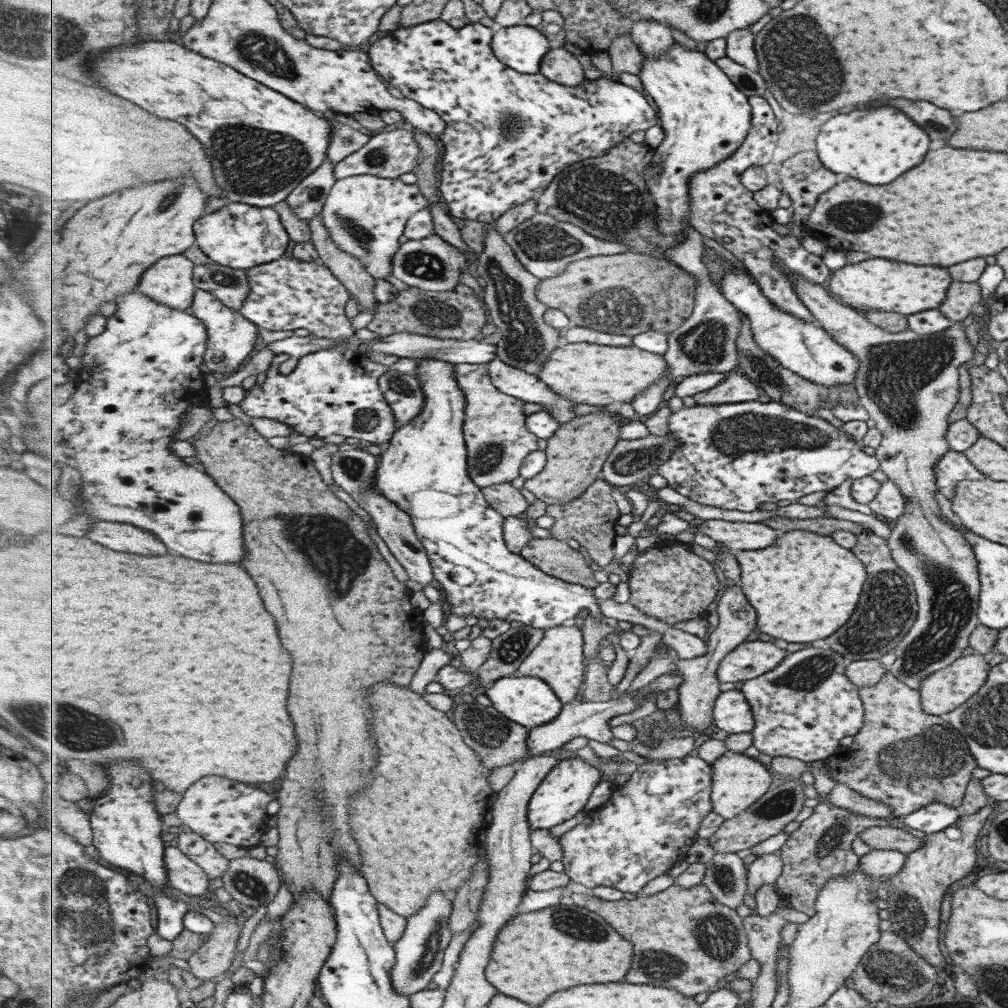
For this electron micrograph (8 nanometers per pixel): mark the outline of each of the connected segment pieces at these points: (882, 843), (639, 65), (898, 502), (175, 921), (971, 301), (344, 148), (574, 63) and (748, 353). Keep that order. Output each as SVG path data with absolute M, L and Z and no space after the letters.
M872 826L860 832L860 840L873 849L897 851L904 855L923 846L923 841L904 829Z
M623 34L613 38L612 49L608 51L611 59L611 72L609 73L612 80L619 78L621 72L628 72L639 75L643 72L646 57L635 44L632 36Z
M887 478L879 484L876 495L866 505L875 515L892 522L903 513L905 498L901 496L901 490Z
M156 895L153 898L157 901L157 934L173 942L185 930L184 918L189 912L188 904L167 896Z
M953 282L947 288L945 300L939 312L951 323L962 321L980 301L980 289L976 282Z
M333 119L330 122L333 135L329 143L328 159L331 159L333 163L340 163L347 156L361 150L373 137L373 135L363 134L360 130L351 128L349 124Z
M557 47L549 52L541 66L541 74L553 79L553 82L567 86L579 86L585 82L583 64L565 47Z
M741 313L741 317L744 320L744 324L741 336L737 340L739 364L737 364L736 370L752 379L772 401L787 403L788 406L795 407L797 410L804 411L805 414L812 416L817 416L815 411L817 408L831 410L845 400L849 400L854 406L859 405L855 387L851 384L841 384L837 388L833 388L833 386L831 388L829 386L817 386L815 382L809 382L809 379L803 378L797 372L781 366L781 362L777 362L777 358L773 358L771 354L761 350L761 346L757 344L754 338L752 323L746 318L745 314Z

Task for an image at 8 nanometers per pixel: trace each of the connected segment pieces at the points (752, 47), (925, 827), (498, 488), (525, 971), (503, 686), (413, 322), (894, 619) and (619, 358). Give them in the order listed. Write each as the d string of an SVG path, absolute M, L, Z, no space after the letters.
M749 28L735 30L727 38L727 56L734 62L759 72L760 61L756 51L756 35Z
M931 803L903 816L902 822L909 828L931 834L951 826L959 818L960 815L956 808L945 804Z
M511 482L491 485L483 489L485 497L493 507L506 517L524 514L529 508L527 498L523 496L521 488L515 488Z
M577 905L549 906L545 910L532 913L521 913L510 921L505 930L501 930L492 961L489 962L485 974L489 982L499 992L513 998L521 998L531 1006L541 1006L551 994L559 990L567 990L581 984L605 984L605 982L621 982L633 964L633 943L615 930L612 924L592 910Z
M509 675L496 680L493 685L482 691L498 711L527 727L529 732L537 726L555 721L563 710L564 702L555 694L553 687L545 682L545 679L537 677Z
M465 284L446 292L423 292L419 288L409 287L408 290L401 291L392 302L379 303L378 306L374 319L367 326L369 331L377 335L370 340L371 344L387 336L405 332L443 339L474 340L483 332L483 326L490 321L486 304L477 298L473 288Z
M870 532L862 533L856 536L856 544L850 550L853 554L857 554L857 558L861 558L861 562L865 562L865 566L869 566L869 586L865 586L865 594L861 594L861 606L857 606L857 614L853 614L853 618L849 618L849 622L845 622L845 626L841 626L841 630L837 630L837 634L833 634L833 638L823 641L829 649L841 653L848 661L879 659L882 654L895 648L895 645L913 624L918 609L916 594L909 576L891 559L891 553L889 553L885 540Z
M566 343L555 349L549 362L543 366L539 378L547 383L554 392L573 400L577 404L593 405L595 407L617 407L622 403L633 403L635 398L645 393L649 386L657 385L669 374L669 361L664 354L657 354L631 346L605 346L591 343Z

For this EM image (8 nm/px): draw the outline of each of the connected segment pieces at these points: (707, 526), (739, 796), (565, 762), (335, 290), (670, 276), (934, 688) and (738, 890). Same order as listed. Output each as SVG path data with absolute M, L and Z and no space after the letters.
M707 520L698 525L703 535L734 552L767 548L777 540L778 530L765 526L764 522L729 522Z
M727 752L722 758L713 762L713 768L713 811L725 820L732 820L744 814L775 785L776 775L771 769L765 767L762 762L749 758L743 753Z
M574 755L563 757L533 795L529 806L529 825L532 829L553 828L567 820L572 820L579 812L586 809L593 791L603 780L603 772L583 758Z
M295 255L247 270L252 290L241 307L245 318L258 328L271 331L291 331L305 328L319 339L349 342L357 328L347 318L347 304L352 293L322 262L304 262Z
M631 250L625 253L593 256L573 262L565 273L540 282L537 297L549 308L561 309L573 326L605 333L635 337L643 332L660 331L665 335L685 325L696 308L696 278L678 265L653 255Z
M974 653L972 655L963 655L957 660L953 660L949 666L941 670L936 670L933 674L925 676L919 684L919 701L921 701L921 710L925 714L933 716L944 716L953 708L961 706L967 698L973 696L981 684L985 682L987 674L989 674L988 657Z
M716 853L706 864L702 884L725 906L743 906L749 892L749 868L743 862L743 854Z

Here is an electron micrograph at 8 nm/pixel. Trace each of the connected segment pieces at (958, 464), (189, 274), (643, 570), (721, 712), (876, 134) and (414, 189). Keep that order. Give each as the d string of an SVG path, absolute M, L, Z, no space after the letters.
M947 450L933 466L935 488L947 500L953 498L953 488L959 480L983 480L985 475L973 467L962 452Z
M184 253L163 258L144 273L138 289L175 310L190 310L196 298L195 267Z
M676 541L661 543L638 554L630 567L631 600L639 610L671 624L705 617L713 600L719 600L719 576L715 563L705 560L697 551Z
M727 686L720 694L714 708L714 723L729 734L751 733L756 729L756 715L741 689Z
M889 106L837 114L829 118L817 133L817 154L827 170L869 184L893 182L899 174L917 166L927 148L929 136L907 116Z
M362 174L338 180L329 192L321 215L333 241L359 258L375 279L384 280L393 273L392 260L400 252L409 219L428 206L429 200L417 183L405 184L395 178Z

